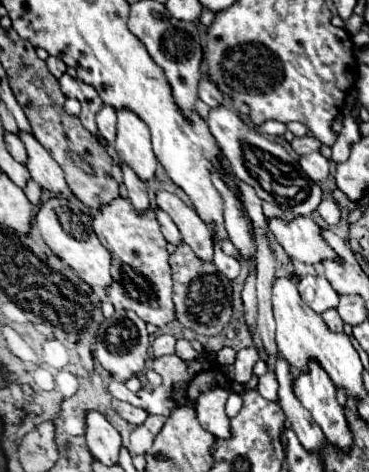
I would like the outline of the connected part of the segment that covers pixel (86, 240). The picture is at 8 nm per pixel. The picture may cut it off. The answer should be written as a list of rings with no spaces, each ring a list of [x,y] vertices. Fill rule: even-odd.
[[[52,195],[48,197],[38,213],[34,215],[34,223],[46,241],[46,245],[62,257],[74,271],[76,275],[86,281],[90,287],[102,287],[106,289],[112,283],[110,277],[110,255],[104,249],[104,245],[98,241],[92,223],[90,223],[90,213],[88,209],[74,197],[74,195]]]

